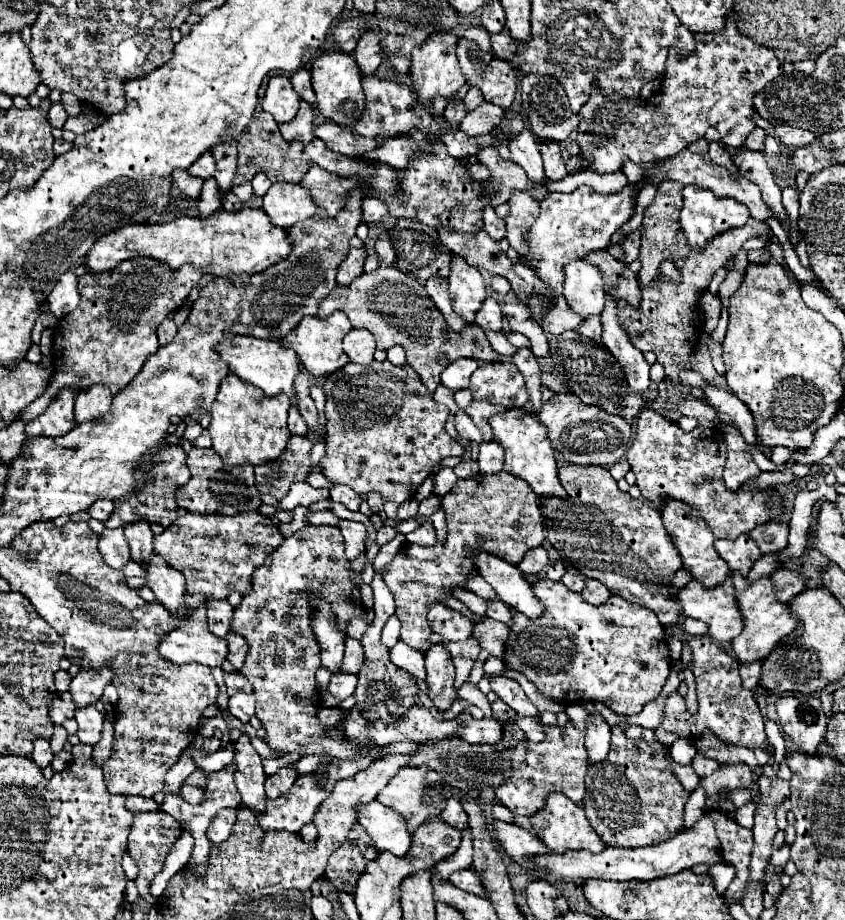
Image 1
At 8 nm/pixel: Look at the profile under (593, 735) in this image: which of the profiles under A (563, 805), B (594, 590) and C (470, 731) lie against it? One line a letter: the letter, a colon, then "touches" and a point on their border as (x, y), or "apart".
A: apart
B: apart
C: apart

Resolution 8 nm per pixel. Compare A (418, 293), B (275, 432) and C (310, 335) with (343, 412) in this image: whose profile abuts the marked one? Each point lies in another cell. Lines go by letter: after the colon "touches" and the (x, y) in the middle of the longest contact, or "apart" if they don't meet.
A: touches (419, 377)
B: apart
C: touches (336, 369)

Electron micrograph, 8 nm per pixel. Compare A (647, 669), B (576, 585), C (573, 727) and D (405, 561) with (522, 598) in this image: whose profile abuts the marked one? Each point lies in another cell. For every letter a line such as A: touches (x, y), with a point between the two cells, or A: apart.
A: touches (539, 601)
B: apart
C: apart
D: touches (494, 556)

